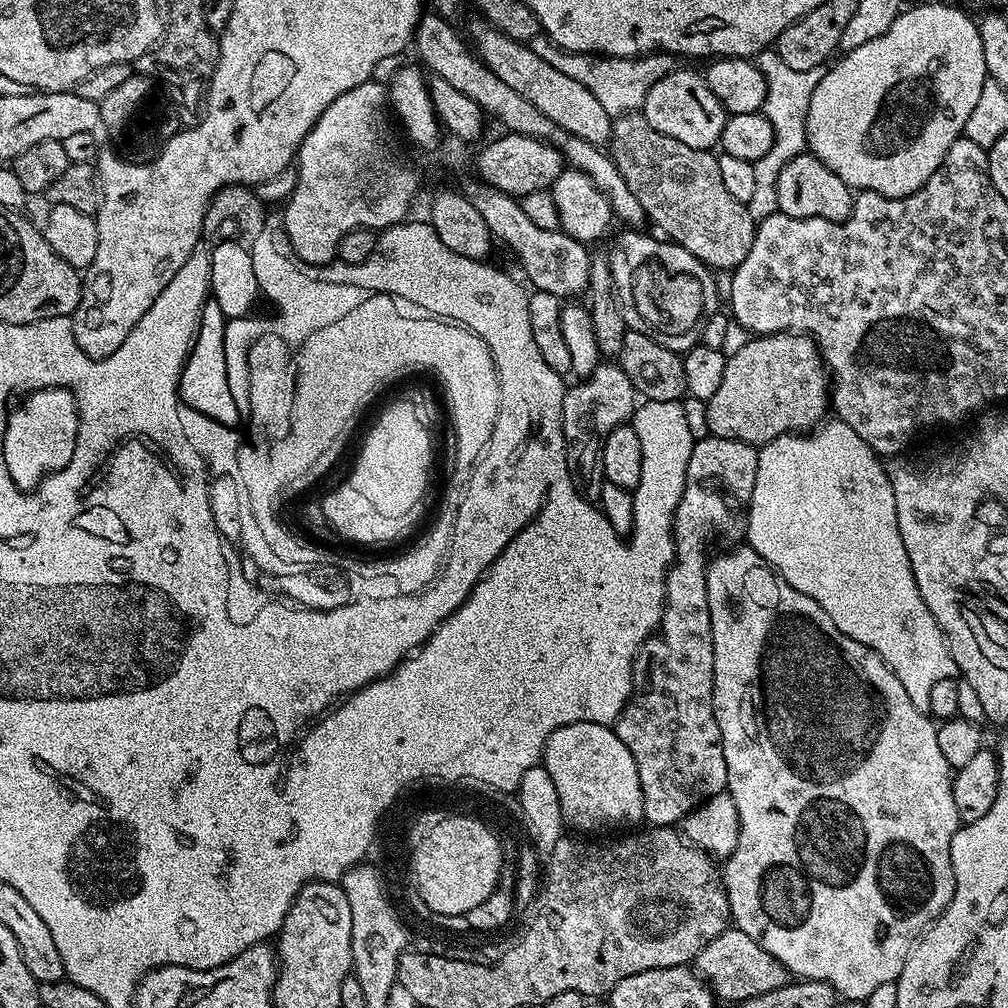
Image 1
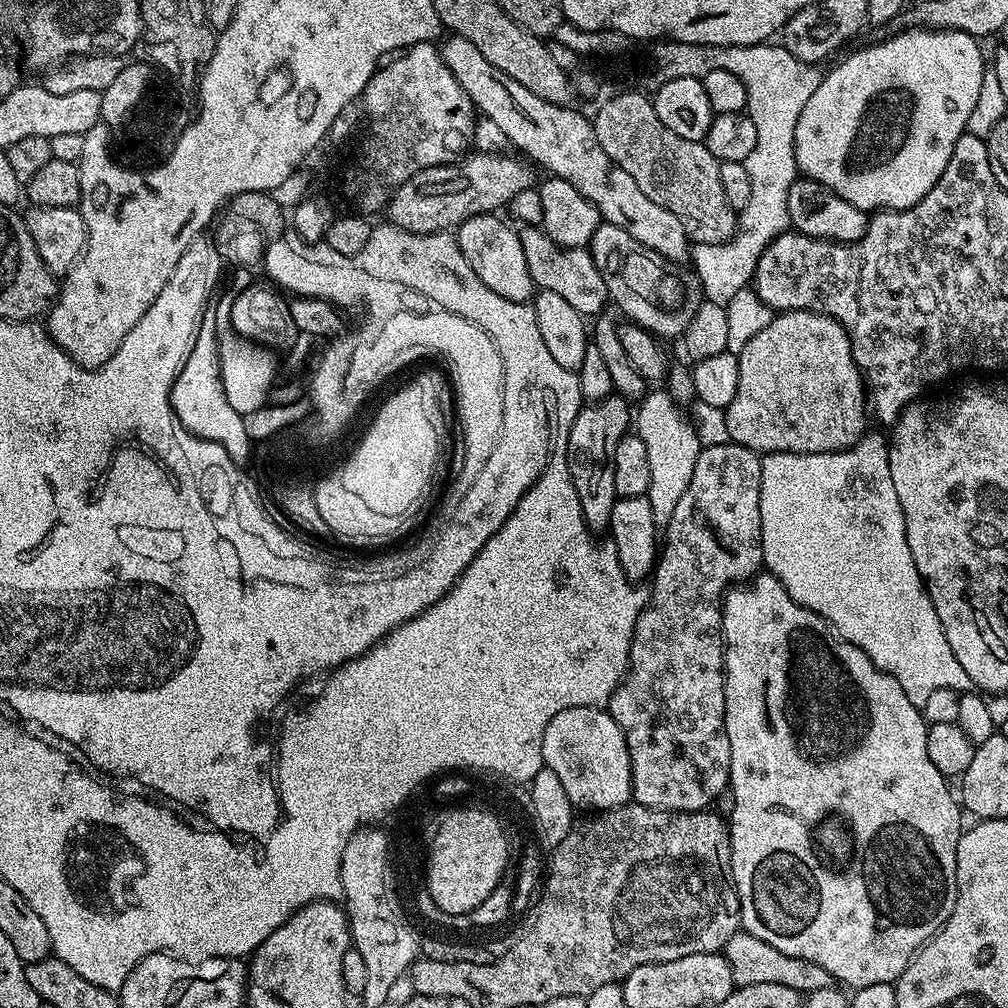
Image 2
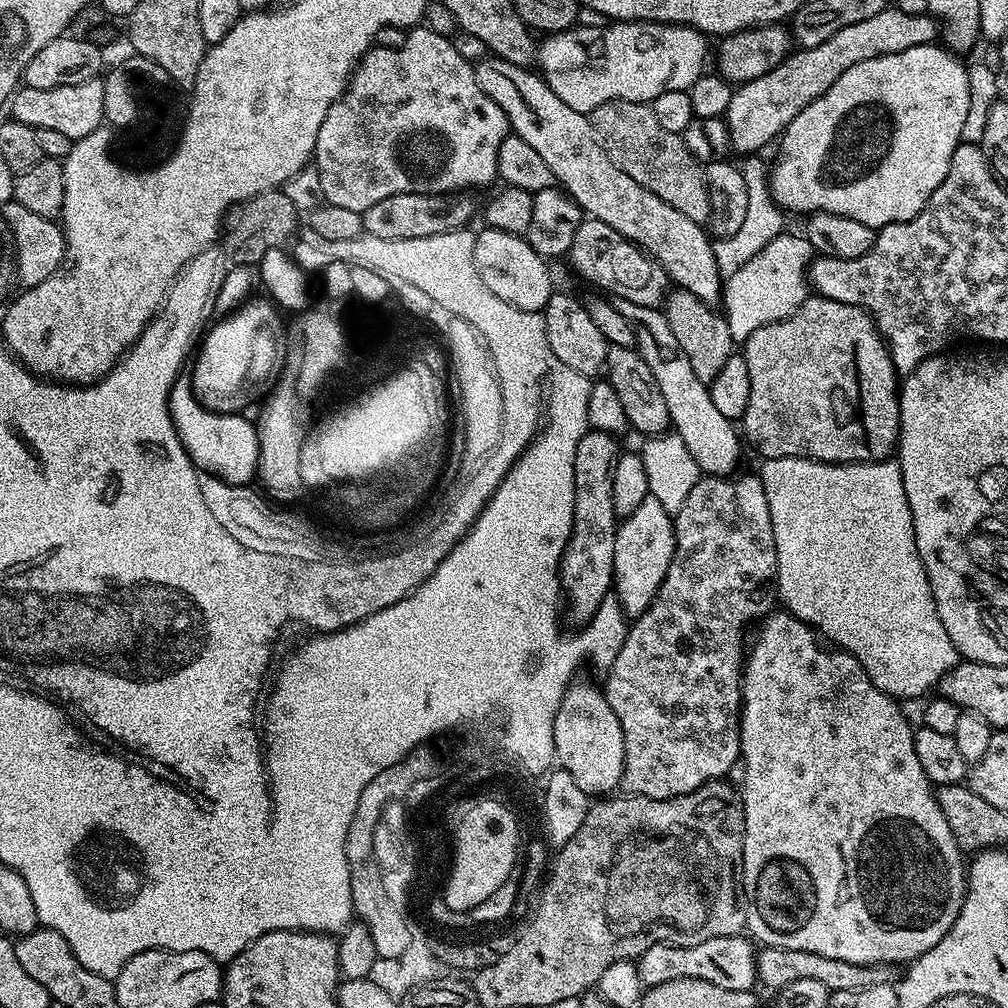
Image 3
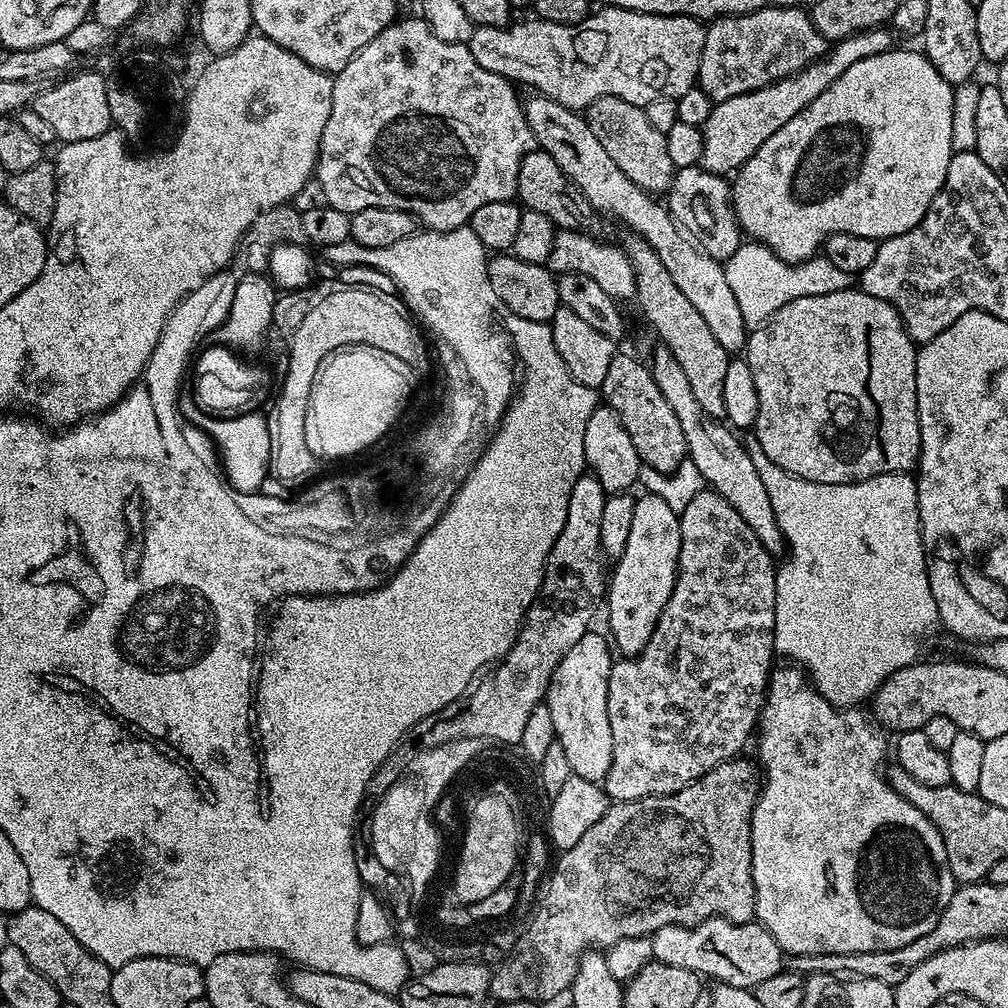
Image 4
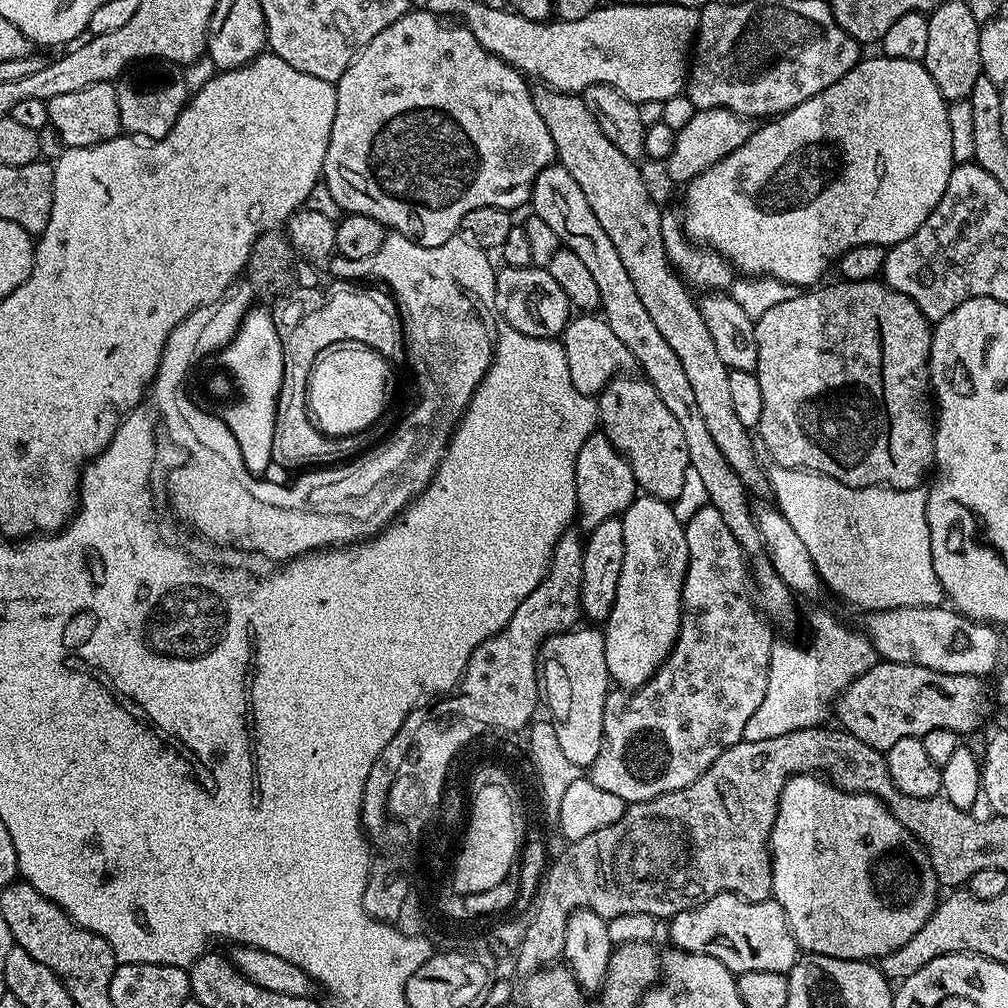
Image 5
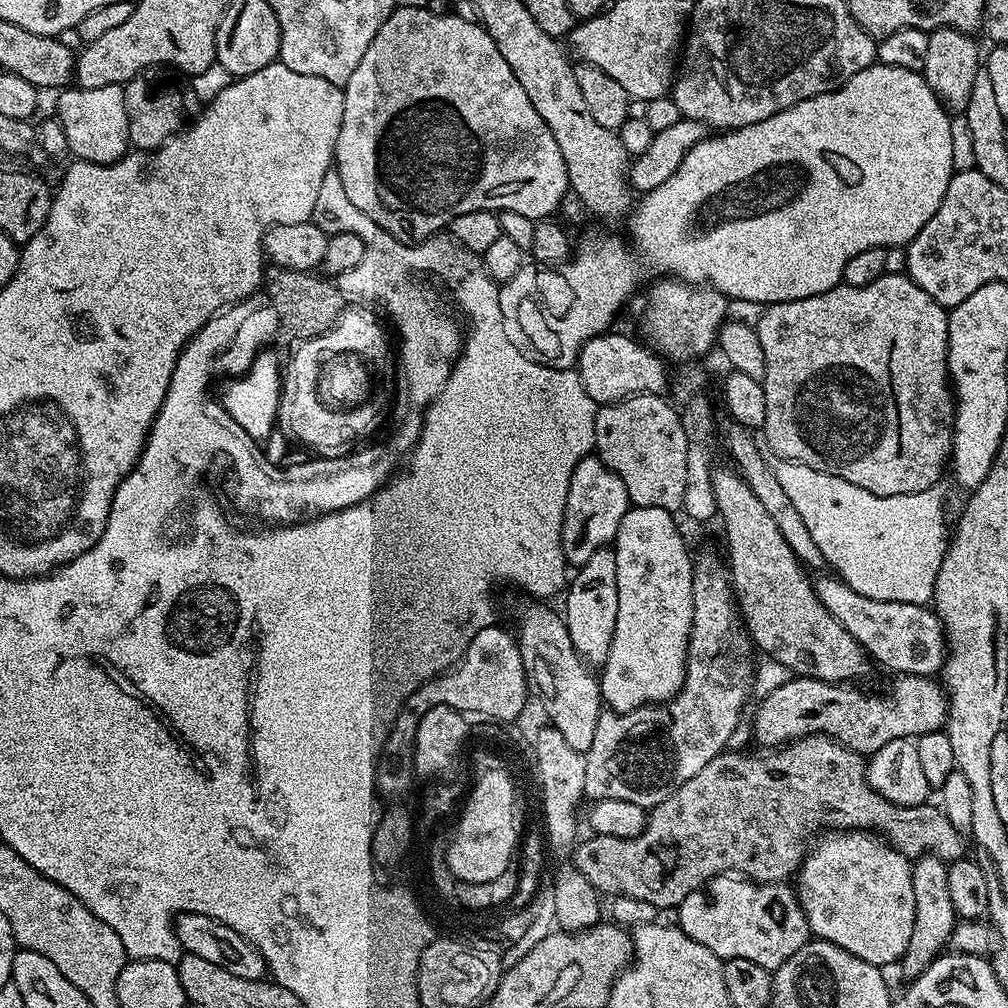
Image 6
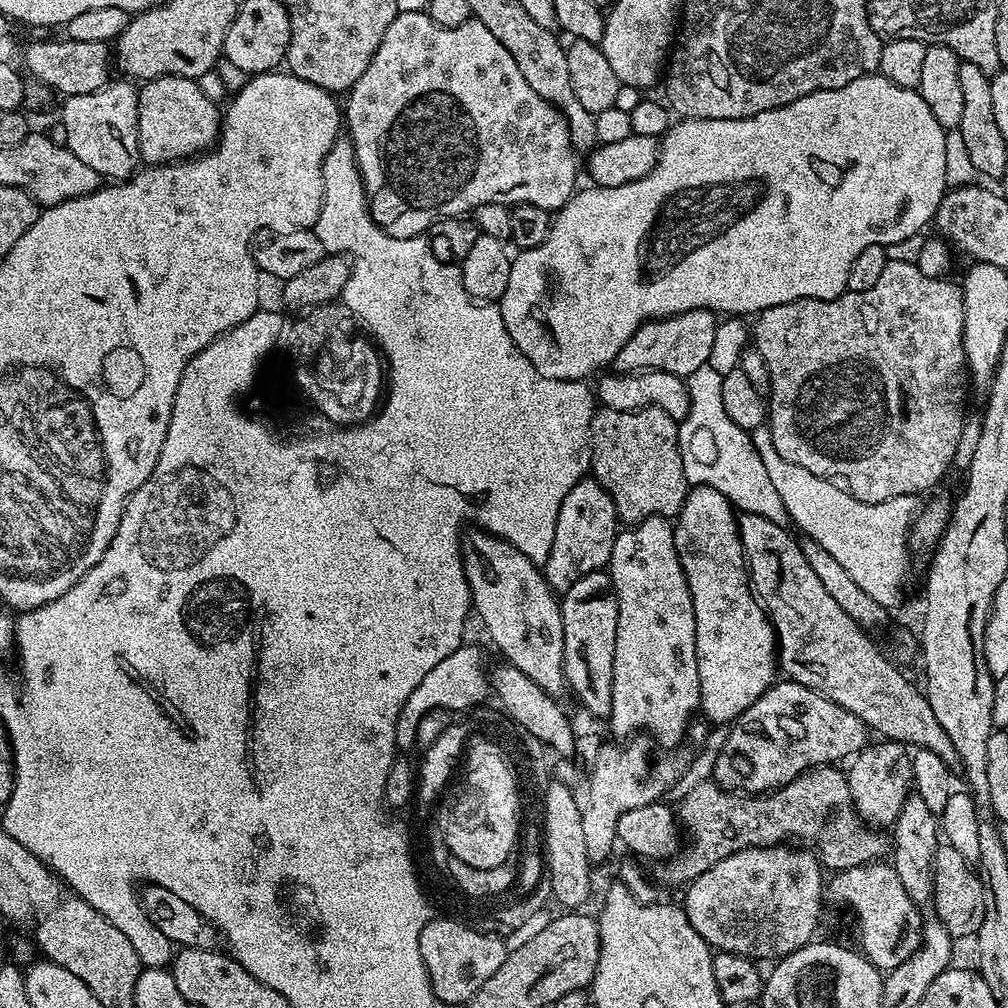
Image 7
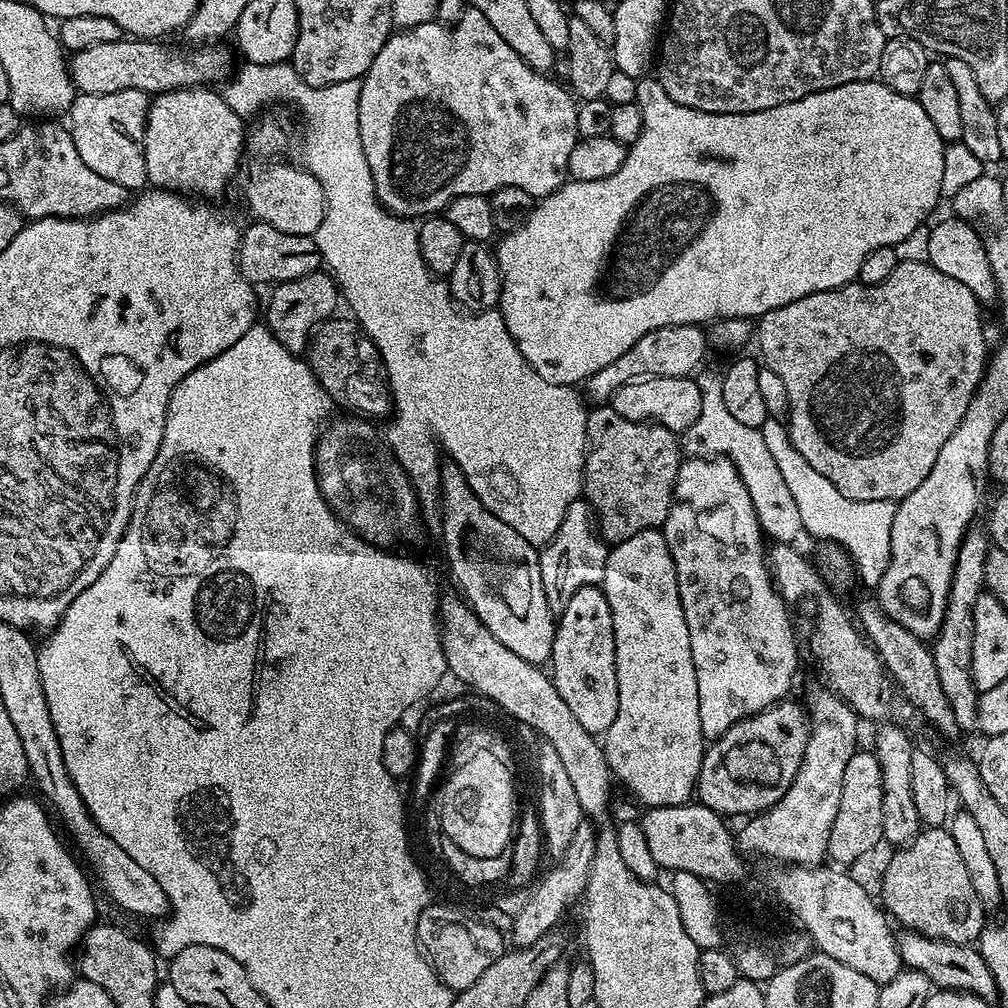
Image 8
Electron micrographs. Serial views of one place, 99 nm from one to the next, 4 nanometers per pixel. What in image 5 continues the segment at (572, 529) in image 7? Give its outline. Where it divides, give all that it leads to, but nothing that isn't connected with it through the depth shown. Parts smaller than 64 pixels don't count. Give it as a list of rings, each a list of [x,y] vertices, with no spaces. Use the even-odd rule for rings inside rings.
[[[597,430],[582,442],[582,450],[578,450],[578,462],[574,470],[576,483],[576,511],[579,527],[590,530],[602,522],[619,517],[638,495],[636,479],[628,465],[628,459],[605,436]],[[584,527],[584,528],[583,528]]]

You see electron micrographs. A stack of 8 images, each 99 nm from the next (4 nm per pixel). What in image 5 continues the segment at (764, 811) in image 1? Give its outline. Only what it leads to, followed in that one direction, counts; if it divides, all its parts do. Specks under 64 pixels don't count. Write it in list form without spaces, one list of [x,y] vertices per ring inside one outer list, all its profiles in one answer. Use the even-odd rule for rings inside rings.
[[[816,774],[789,776],[780,795],[774,826],[768,839],[768,847],[772,854],[771,899],[776,900],[778,906],[782,906],[796,943],[805,953],[833,956],[843,960],[872,962],[881,956],[898,950],[898,946],[906,946],[906,942],[910,942],[910,938],[914,938],[914,934],[918,934],[918,930],[922,930],[924,923],[932,917],[934,901],[937,899],[938,881],[932,869],[928,851],[920,845],[920,841],[914,834],[910,834],[910,830],[906,830],[906,826],[902,826],[902,822],[898,822],[898,818],[894,818],[894,814],[890,814],[890,810],[881,800],[870,794],[843,792],[841,788],[837,788],[835,784]]]

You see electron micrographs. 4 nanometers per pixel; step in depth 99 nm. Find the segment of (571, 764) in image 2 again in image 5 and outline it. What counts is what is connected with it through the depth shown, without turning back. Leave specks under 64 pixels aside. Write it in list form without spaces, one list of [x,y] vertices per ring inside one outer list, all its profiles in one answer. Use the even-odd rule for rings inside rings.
[[[577,627],[575,630],[559,632],[544,640],[538,657],[538,679],[542,685],[542,704],[548,707],[547,715],[558,736],[559,745],[567,760],[581,770],[591,769],[594,758],[598,758],[598,746],[602,746],[602,718],[606,698],[610,691],[610,677],[606,666],[606,646],[603,631]]]

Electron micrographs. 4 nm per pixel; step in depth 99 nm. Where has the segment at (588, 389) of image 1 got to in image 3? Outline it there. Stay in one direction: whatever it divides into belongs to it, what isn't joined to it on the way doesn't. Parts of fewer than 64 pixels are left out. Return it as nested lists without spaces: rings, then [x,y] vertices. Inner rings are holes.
[[[595,430],[585,431],[584,437],[578,442],[578,450],[574,450],[574,522],[572,523],[572,533],[568,539],[568,544],[564,547],[564,553],[560,559],[560,587],[566,597],[566,616],[573,620],[573,625],[583,626],[605,607],[604,599],[609,599],[613,591],[612,575],[614,574],[614,538],[618,527],[618,517],[614,510],[614,486],[612,485],[612,467],[616,465],[618,447],[616,448],[617,437],[611,432],[597,432]]]

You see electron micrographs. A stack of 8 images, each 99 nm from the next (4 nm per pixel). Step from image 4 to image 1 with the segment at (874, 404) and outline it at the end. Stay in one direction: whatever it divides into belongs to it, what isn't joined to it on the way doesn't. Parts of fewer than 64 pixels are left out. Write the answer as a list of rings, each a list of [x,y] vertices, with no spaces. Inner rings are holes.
[[[799,331],[775,332],[769,336],[753,335],[746,342],[745,346],[738,354],[727,357],[726,370],[722,372],[722,383],[718,386],[718,391],[714,393],[714,398],[706,401],[704,420],[708,423],[707,431],[718,438],[734,438],[738,442],[746,442],[753,446],[763,446],[770,443],[774,438],[789,434],[804,434],[815,429],[817,425],[825,419],[824,411],[827,413],[830,408],[830,373],[825,365],[823,356],[820,355],[820,348],[811,336]]]

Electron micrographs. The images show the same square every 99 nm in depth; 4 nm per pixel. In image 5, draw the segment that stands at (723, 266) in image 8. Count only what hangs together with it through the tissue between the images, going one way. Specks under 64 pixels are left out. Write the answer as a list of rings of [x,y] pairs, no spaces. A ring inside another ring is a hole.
[[[877,54],[869,58],[861,59],[854,65],[834,86],[826,86],[822,94],[814,94],[806,102],[794,106],[794,110],[785,112],[782,116],[769,119],[757,127],[726,158],[715,162],[714,165],[698,174],[686,184],[688,193],[684,196],[684,232],[692,240],[700,244],[709,244],[711,251],[718,256],[724,256],[737,273],[745,277],[772,277],[786,284],[793,284],[797,289],[804,290],[809,286],[825,279],[824,271],[833,267],[834,262],[839,261],[846,250],[854,246],[866,246],[867,244],[883,244],[891,246],[910,238],[926,218],[938,206],[942,194],[946,194],[946,182],[950,182],[950,174],[953,170],[952,151],[950,150],[950,122],[948,121],[948,104],[943,94],[934,86],[934,78],[919,60],[906,62],[902,58],[890,58],[883,54]],[[504,266],[501,269],[496,272],[496,309],[502,318],[514,330],[530,338],[551,340],[559,337],[574,312],[572,301],[566,298],[566,290],[562,290],[562,286],[558,286],[558,282],[554,282],[543,268]]]

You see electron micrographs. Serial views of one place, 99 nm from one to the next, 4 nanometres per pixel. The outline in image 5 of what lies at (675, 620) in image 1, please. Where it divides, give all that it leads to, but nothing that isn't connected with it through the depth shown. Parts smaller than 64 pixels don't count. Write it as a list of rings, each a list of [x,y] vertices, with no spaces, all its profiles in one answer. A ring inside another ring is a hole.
[[[705,506],[702,510],[698,510],[698,514],[694,514],[694,518],[686,521],[684,533],[686,534],[688,565],[686,566],[686,578],[682,586],[680,629],[676,635],[672,653],[660,663],[659,670],[640,688],[609,691],[606,706],[604,707],[604,717],[602,718],[602,746],[598,746],[598,758],[594,758],[590,769],[590,779],[594,782],[594,786],[599,786],[600,789],[622,798],[625,805],[647,802],[667,792],[682,790],[686,786],[690,786],[690,782],[697,780],[714,762],[714,758],[718,758],[718,754],[722,754],[730,746],[734,746],[737,742],[743,740],[746,722],[750,722],[750,718],[754,715],[754,710],[758,710],[758,705],[760,705],[762,697],[766,694],[766,682],[768,681],[768,671],[770,670],[770,654],[772,653],[774,635],[772,636],[771,630],[773,631],[773,629],[770,627],[769,621],[765,619],[760,609],[756,606],[754,580],[750,575],[750,560],[748,564],[747,558],[744,557],[745,545],[732,533],[730,526],[726,526],[722,514],[718,514],[718,510],[714,510],[710,506]]]

